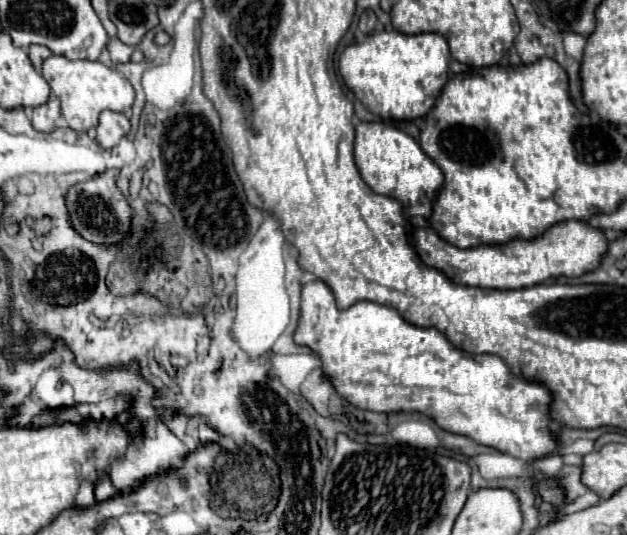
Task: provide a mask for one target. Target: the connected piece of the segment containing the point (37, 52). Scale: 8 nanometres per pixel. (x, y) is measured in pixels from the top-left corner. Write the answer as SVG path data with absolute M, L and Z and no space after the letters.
M32 44L30 48L28 48L28 56L30 56L30 60L32 60L32 64L34 64L34 68L40 72L40 68L42 68L42 62L50 56L52 52L46 48L46 46L38 46L38 44Z

